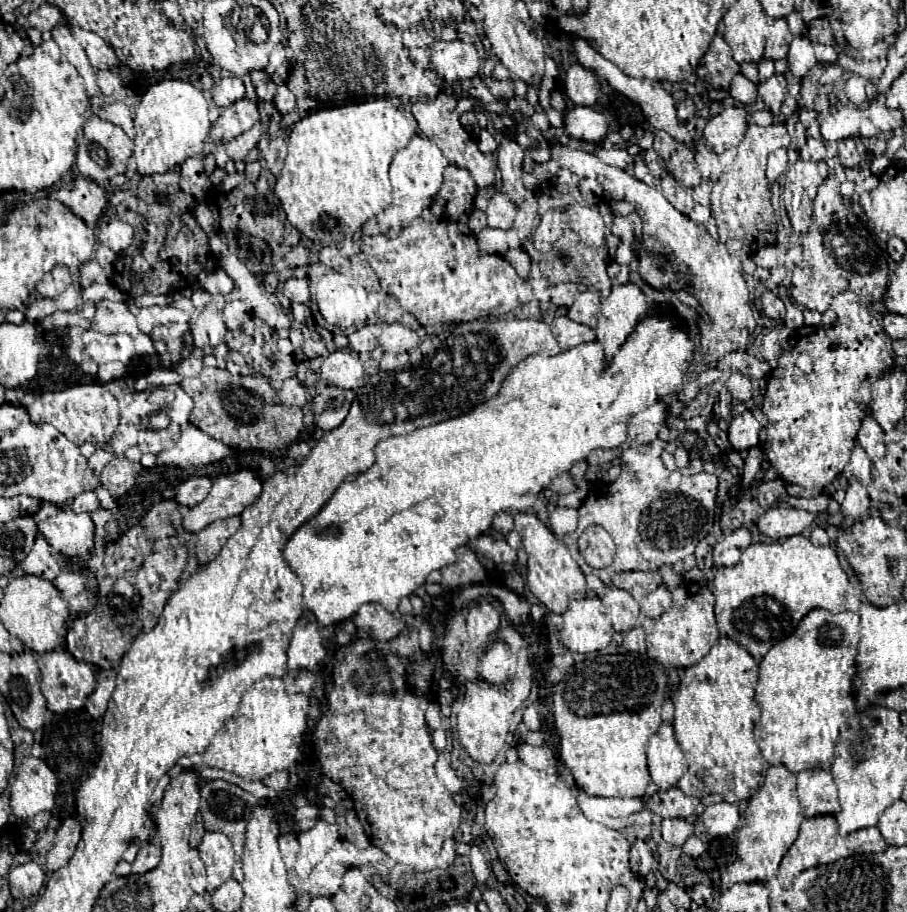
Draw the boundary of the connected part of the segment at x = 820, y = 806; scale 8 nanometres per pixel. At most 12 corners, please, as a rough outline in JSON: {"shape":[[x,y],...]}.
{"shape":[[807,769],[795,775],[805,817],[839,811],[831,773]]}

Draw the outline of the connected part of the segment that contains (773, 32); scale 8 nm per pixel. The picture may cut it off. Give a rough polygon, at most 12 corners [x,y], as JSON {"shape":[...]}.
{"shape":[[771,19],[765,57],[783,59],[793,35],[785,19]]}

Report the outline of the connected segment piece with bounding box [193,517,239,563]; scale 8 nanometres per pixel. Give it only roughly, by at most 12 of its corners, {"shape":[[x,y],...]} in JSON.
{"shape":[[239,517],[217,519],[193,536],[199,563],[211,561],[239,527]]}

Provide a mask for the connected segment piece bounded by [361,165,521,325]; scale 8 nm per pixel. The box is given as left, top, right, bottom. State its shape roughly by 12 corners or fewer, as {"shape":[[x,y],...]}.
{"shape":[[447,165],[397,237],[363,235],[381,289],[421,325],[505,315],[521,277],[467,227]]}

